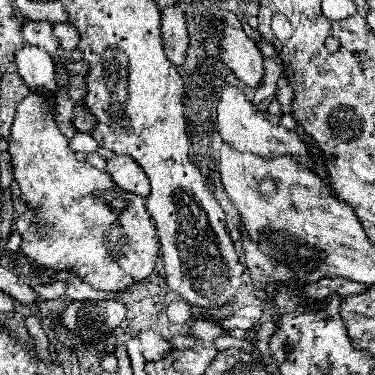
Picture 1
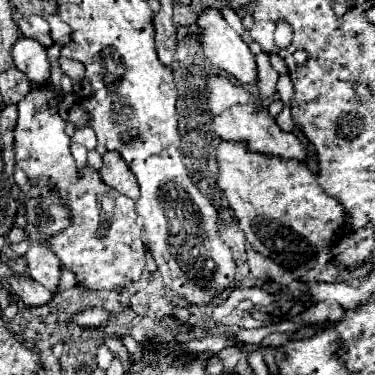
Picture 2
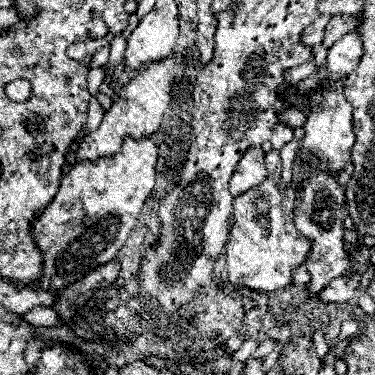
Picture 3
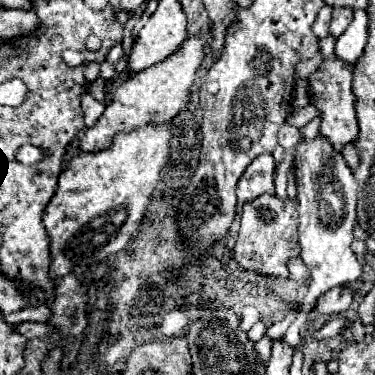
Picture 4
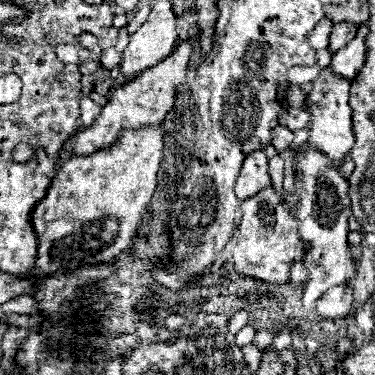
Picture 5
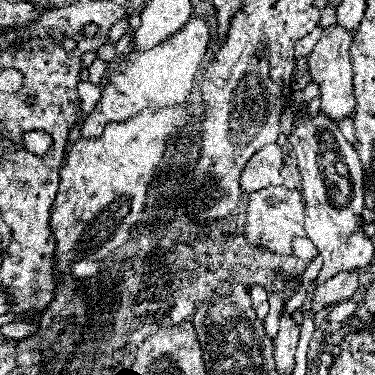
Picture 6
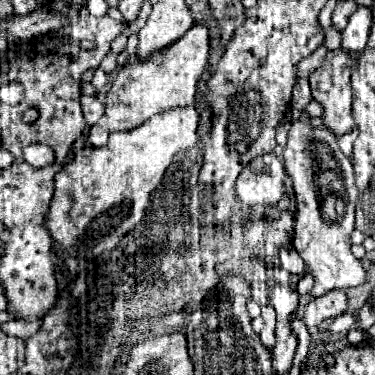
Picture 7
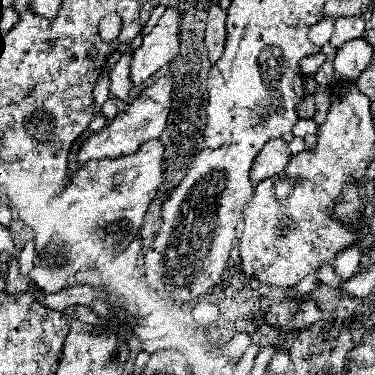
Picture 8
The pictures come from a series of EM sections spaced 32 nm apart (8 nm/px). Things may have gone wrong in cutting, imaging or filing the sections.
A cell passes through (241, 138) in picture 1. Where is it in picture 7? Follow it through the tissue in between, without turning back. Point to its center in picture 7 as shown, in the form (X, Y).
(169, 81)

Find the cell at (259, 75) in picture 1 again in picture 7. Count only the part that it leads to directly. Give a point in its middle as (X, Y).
(170, 18)

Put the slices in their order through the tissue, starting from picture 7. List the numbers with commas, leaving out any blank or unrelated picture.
7, 6, 4, 5, 3, 2, 8, 1

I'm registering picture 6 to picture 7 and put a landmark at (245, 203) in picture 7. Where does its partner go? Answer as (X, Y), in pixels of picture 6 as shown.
(250, 191)

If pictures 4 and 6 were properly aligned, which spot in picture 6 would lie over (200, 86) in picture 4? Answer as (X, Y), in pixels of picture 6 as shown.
(201, 77)

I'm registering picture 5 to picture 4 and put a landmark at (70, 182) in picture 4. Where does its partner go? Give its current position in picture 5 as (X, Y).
(65, 183)

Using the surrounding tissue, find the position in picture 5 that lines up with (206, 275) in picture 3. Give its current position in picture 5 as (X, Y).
(210, 270)

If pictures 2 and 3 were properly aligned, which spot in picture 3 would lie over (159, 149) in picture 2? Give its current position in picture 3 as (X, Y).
(208, 143)

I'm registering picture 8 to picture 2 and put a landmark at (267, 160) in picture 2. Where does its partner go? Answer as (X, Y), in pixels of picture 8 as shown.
(116, 160)

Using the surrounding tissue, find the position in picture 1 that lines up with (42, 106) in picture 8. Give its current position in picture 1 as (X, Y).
(341, 105)

